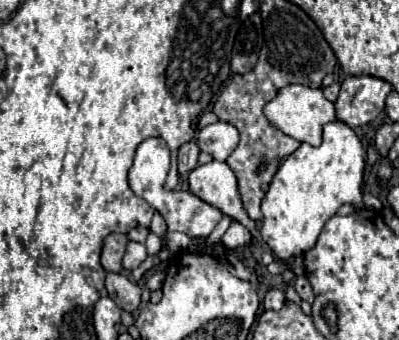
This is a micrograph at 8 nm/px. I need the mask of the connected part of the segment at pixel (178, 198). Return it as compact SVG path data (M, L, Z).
M147 138L145 142L139 144L139 148L135 152L135 160L133 160L133 166L129 170L129 186L157 214L161 214L161 218L165 220L169 232L183 232L189 238L193 238L193 236L209 236L215 230L215 226L219 224L223 214L217 208L203 202L201 198L197 198L195 194L191 194L191 192L165 190L163 184L167 180L167 172L169 172L169 148L167 148L165 140Z

